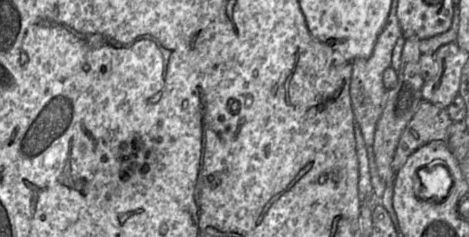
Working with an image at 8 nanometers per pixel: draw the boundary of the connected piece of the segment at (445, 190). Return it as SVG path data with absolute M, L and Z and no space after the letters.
M428 165L418 170L421 190L417 196L424 200L441 201L448 196L453 180L443 165Z

